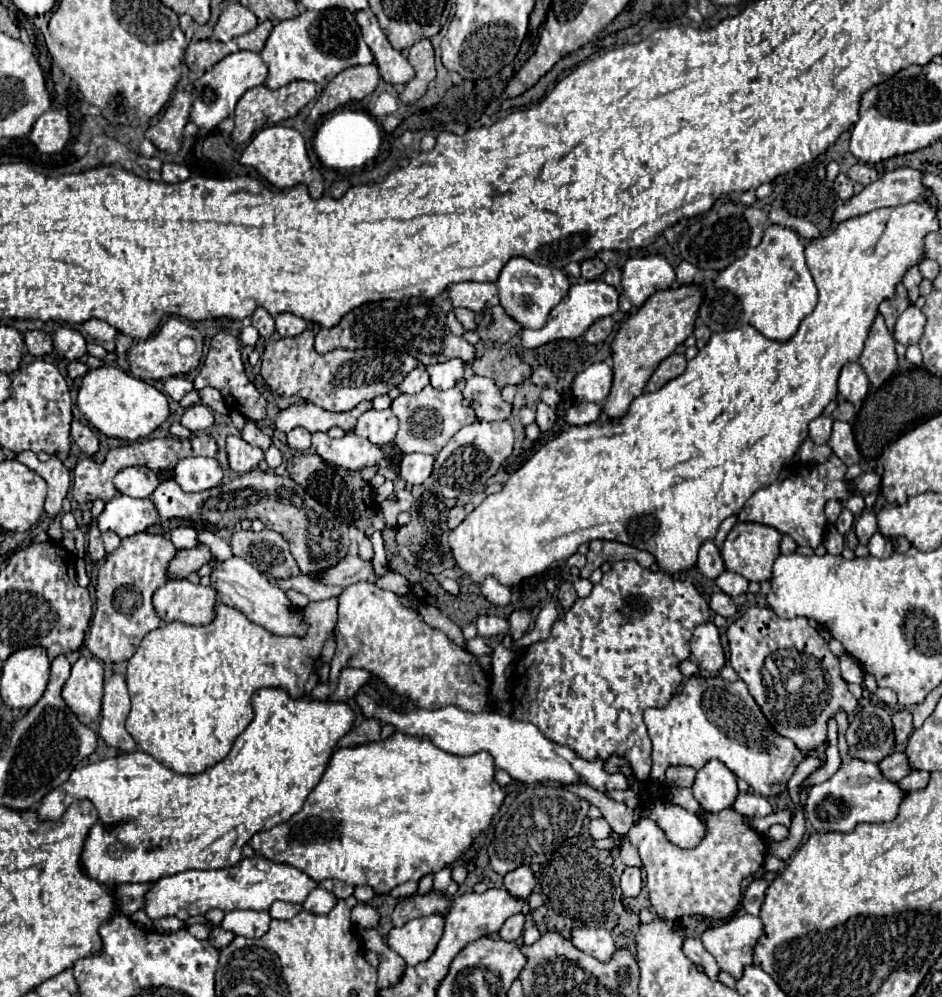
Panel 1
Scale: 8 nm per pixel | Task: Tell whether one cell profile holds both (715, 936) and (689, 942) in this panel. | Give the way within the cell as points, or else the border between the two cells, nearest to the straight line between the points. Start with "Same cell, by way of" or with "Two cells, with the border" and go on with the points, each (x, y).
Two cells, with the border (700, 938), (706, 951), (716, 959), (716, 963), (721, 970)

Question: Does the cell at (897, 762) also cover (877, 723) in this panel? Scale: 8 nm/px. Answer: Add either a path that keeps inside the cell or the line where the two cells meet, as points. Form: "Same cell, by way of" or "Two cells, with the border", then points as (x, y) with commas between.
Two cells, with the border (879, 764), (880, 761), (882, 761), (882, 759), (885, 759), (886, 757), (888, 757), (888, 755), (891, 755), (897, 748)

